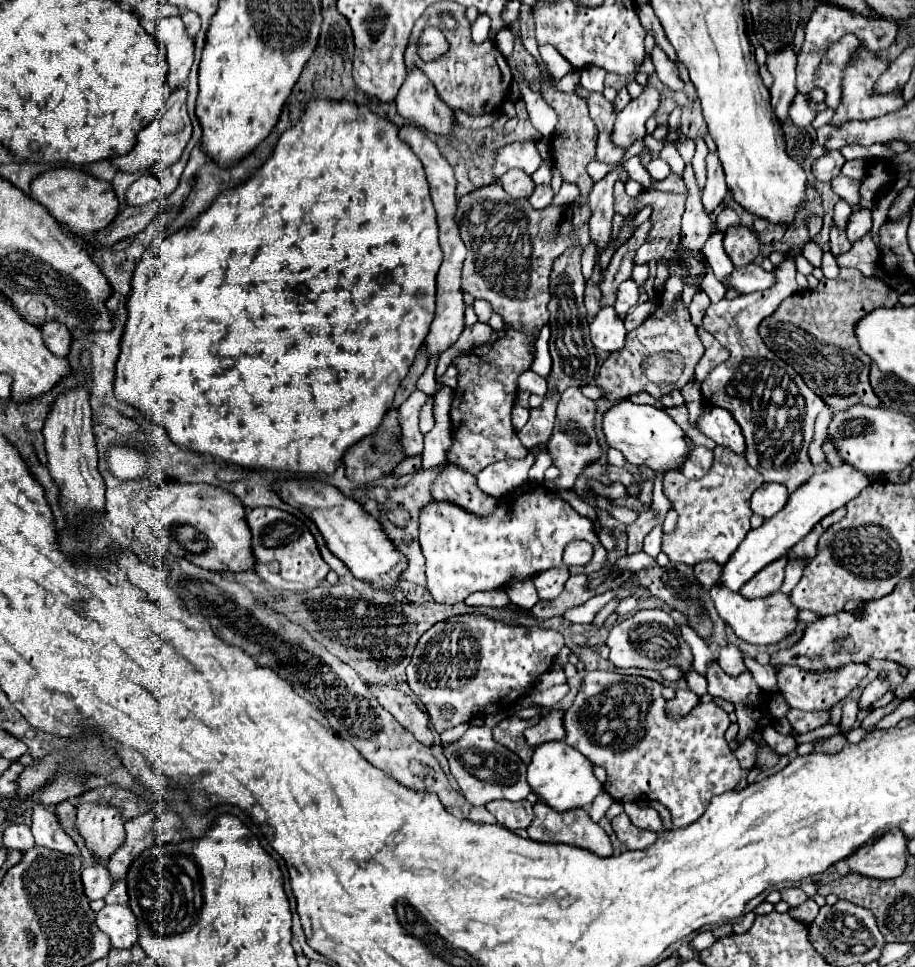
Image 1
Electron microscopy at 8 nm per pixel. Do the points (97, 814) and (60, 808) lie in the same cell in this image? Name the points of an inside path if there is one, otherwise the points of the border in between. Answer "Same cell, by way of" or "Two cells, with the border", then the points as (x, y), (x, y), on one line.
Two cells, with the border (76, 804), (75, 829), (83, 837), (85, 845), (91, 850), (95, 860)

